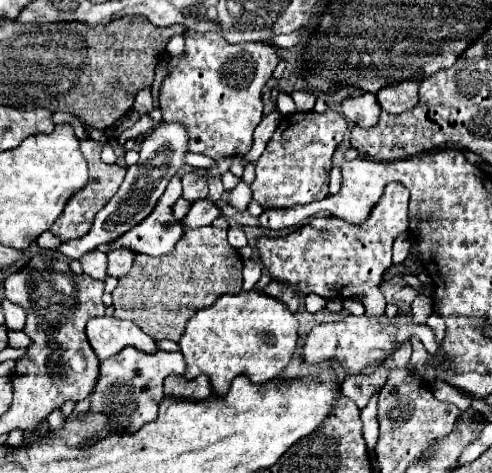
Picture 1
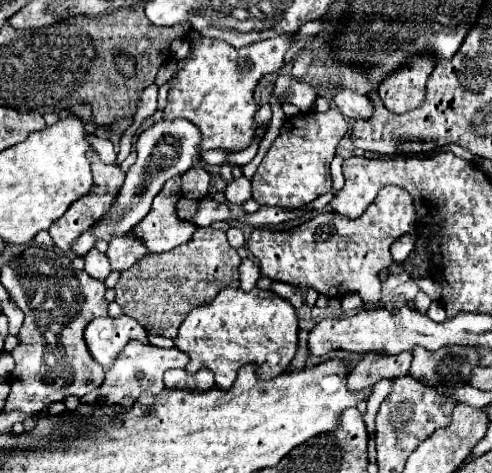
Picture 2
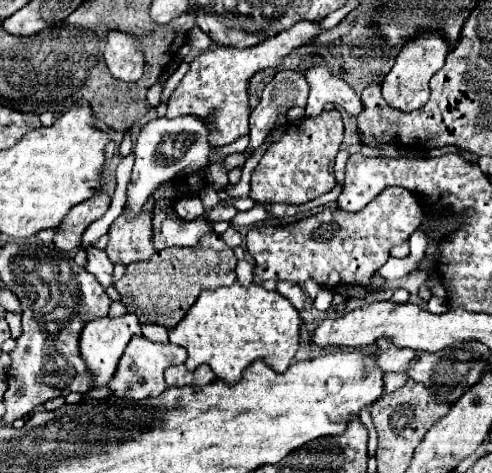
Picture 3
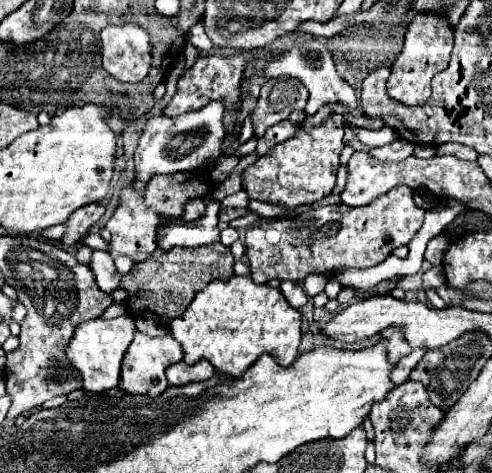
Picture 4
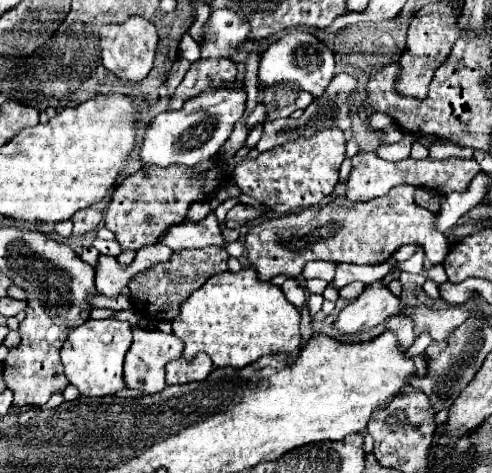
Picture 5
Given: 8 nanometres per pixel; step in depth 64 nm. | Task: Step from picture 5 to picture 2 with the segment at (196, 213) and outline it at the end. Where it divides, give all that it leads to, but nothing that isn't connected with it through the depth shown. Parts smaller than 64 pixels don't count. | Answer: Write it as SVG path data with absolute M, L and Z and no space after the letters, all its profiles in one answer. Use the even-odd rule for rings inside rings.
M180 198L176 204L176 214L180 220L190 220L196 212L196 200L188 200L188 198Z

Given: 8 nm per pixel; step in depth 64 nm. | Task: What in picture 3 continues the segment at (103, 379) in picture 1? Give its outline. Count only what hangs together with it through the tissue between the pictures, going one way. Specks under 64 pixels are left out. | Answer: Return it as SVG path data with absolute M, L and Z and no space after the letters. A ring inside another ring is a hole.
M134 336L122 358L120 364L116 368L116 376L112 376L112 384L108 386L112 396L116 398L126 398L126 400L142 400L142 398L156 398L166 390L166 382L164 382L164 370L168 366L176 366L176 364L184 364L186 362L186 350L176 346L176 344L158 344L158 342L150 342L146 338L138 338Z

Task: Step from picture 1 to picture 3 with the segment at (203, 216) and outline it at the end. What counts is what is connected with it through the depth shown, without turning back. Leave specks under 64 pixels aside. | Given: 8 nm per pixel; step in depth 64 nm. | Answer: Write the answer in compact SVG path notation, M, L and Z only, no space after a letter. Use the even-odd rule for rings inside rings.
M216 204L216 208L212 208L212 212L204 212L204 216L208 216L208 220L212 222L220 222L220 220L230 222L236 216L236 212L238 210L232 204Z

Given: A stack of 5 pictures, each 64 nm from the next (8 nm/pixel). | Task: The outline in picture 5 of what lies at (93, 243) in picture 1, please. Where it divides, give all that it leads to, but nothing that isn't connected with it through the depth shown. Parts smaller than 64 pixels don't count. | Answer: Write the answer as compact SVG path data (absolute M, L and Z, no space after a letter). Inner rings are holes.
M224 88L214 92L204 92L184 104L178 112L162 112L148 122L148 130L144 142L140 144L140 162L144 168L148 166L164 166L180 164L180 166L196 166L202 160L210 160L218 154L220 146L228 140L234 124L242 118L246 108L246 90Z

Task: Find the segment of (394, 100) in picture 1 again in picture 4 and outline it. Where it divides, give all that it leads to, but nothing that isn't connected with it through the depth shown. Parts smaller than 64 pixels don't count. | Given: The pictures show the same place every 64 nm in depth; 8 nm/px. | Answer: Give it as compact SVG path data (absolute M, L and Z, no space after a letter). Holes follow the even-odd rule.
M418 14L408 26L404 48L392 66L392 74L386 84L388 96L404 106L422 106L430 98L430 80L434 78L434 74L438 74L448 66L452 40L454 32L442 16Z

